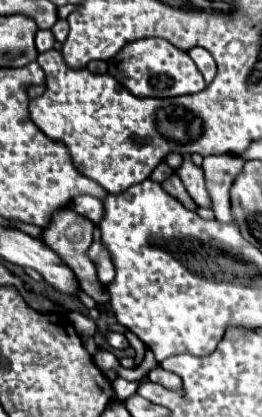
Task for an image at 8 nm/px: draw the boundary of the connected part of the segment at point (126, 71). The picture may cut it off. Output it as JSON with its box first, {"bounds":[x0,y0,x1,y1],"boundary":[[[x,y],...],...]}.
{"bounds":[108,39,206,97],"boundary":[[[140,39],[126,43],[120,49],[120,55],[114,55],[108,61],[108,73],[114,79],[118,79],[118,83],[128,87],[132,95],[138,97],[176,97],[176,95],[200,93],[206,87],[190,55],[186,51],[180,51],[166,39]]]}

